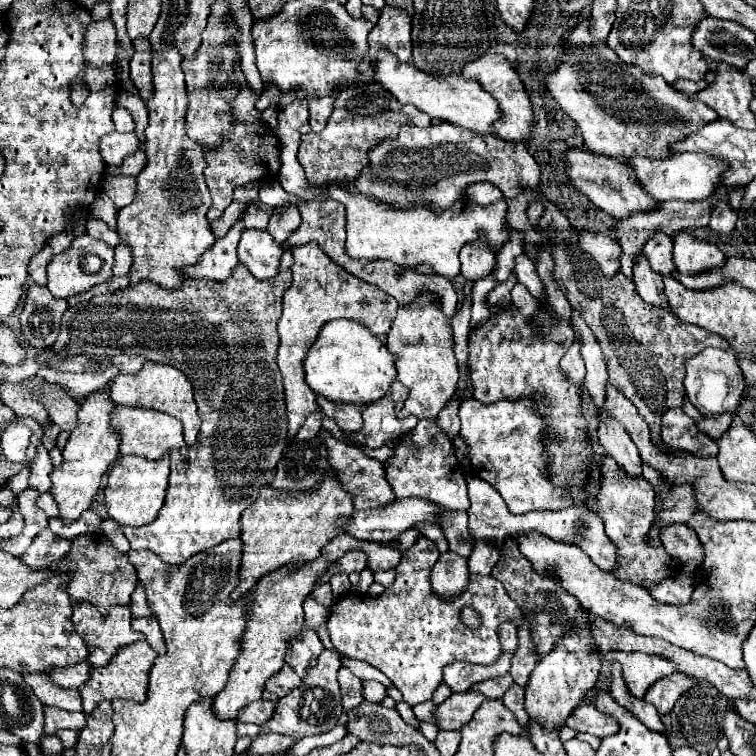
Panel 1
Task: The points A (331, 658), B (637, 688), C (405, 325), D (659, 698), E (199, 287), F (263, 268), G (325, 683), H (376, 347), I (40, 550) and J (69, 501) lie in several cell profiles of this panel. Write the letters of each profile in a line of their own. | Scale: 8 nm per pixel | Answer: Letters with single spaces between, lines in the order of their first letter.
A G
B
C
D
E
F
H
I
J

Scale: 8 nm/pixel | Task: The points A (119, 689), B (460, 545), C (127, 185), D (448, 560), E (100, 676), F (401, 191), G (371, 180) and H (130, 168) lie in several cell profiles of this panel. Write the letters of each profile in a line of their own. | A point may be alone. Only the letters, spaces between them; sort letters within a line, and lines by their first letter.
A E
B
C
D
F G
H

